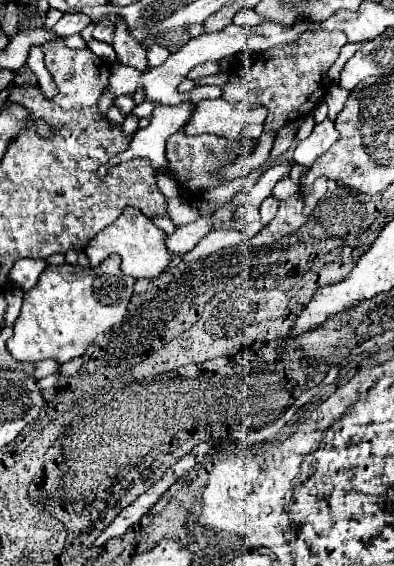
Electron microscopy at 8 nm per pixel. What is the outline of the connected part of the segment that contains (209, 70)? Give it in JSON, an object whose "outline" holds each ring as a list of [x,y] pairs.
{"outline":[[[205,62],[205,64],[201,64],[201,66],[195,66],[195,68],[187,74],[187,78],[189,78],[189,80],[195,80],[195,78],[201,78],[201,76],[211,76],[211,74],[219,74],[219,72],[221,72],[219,62]]]}

